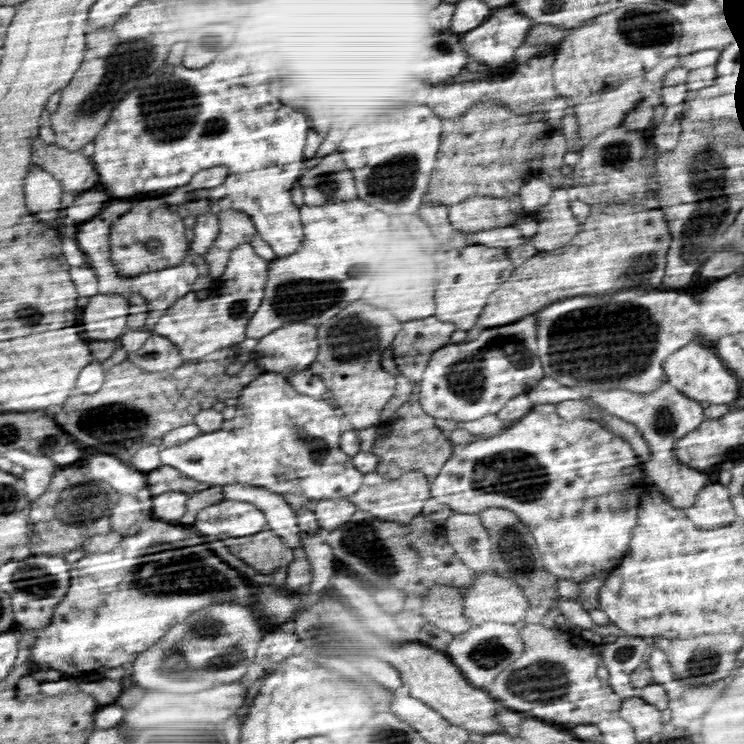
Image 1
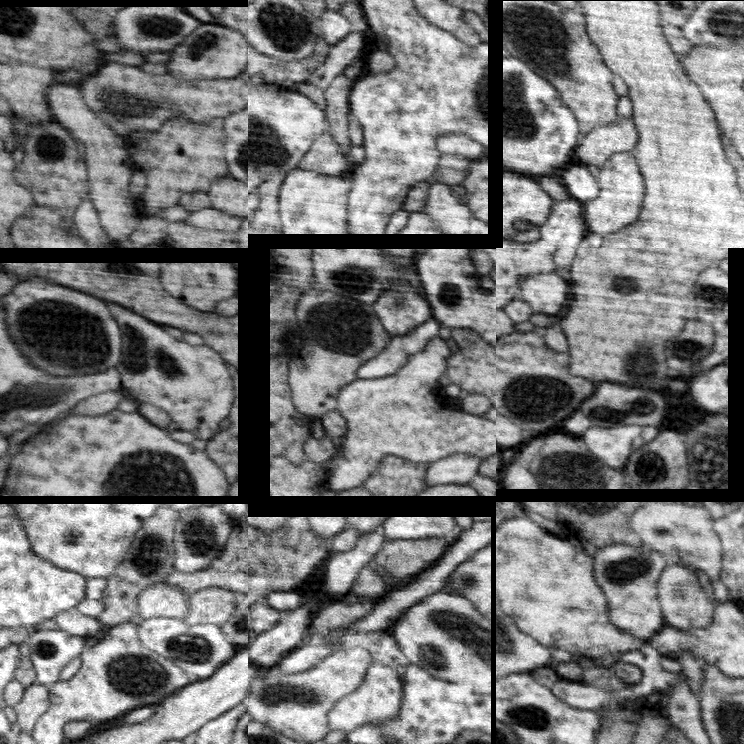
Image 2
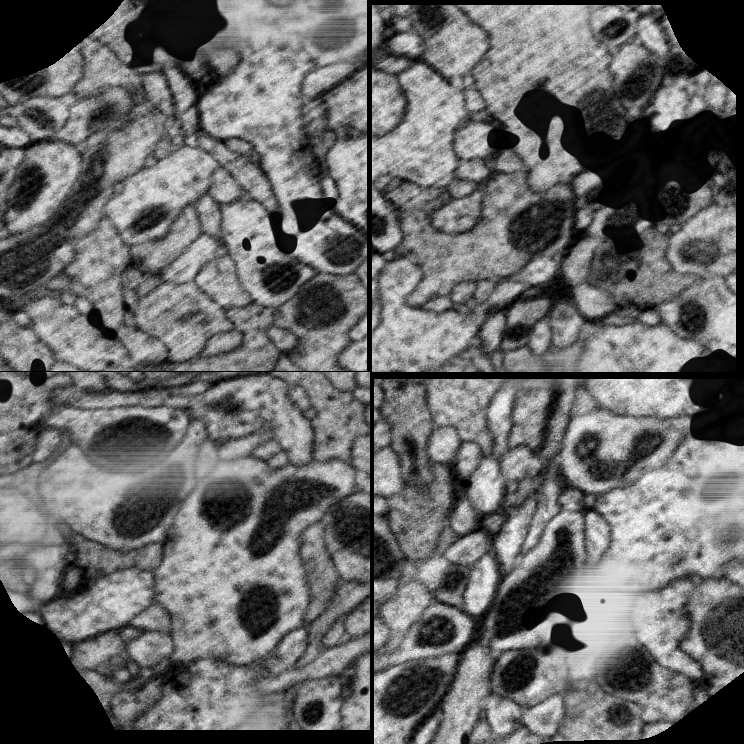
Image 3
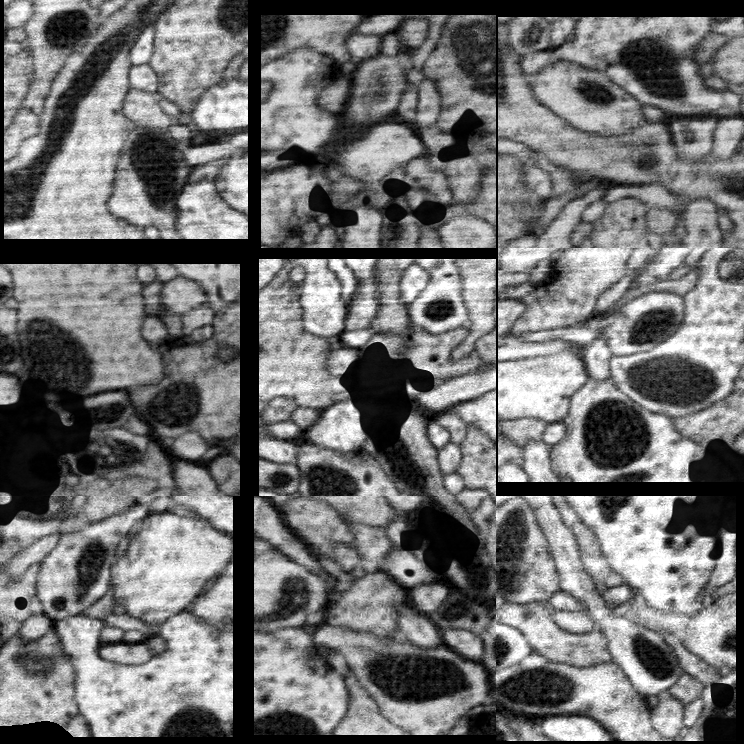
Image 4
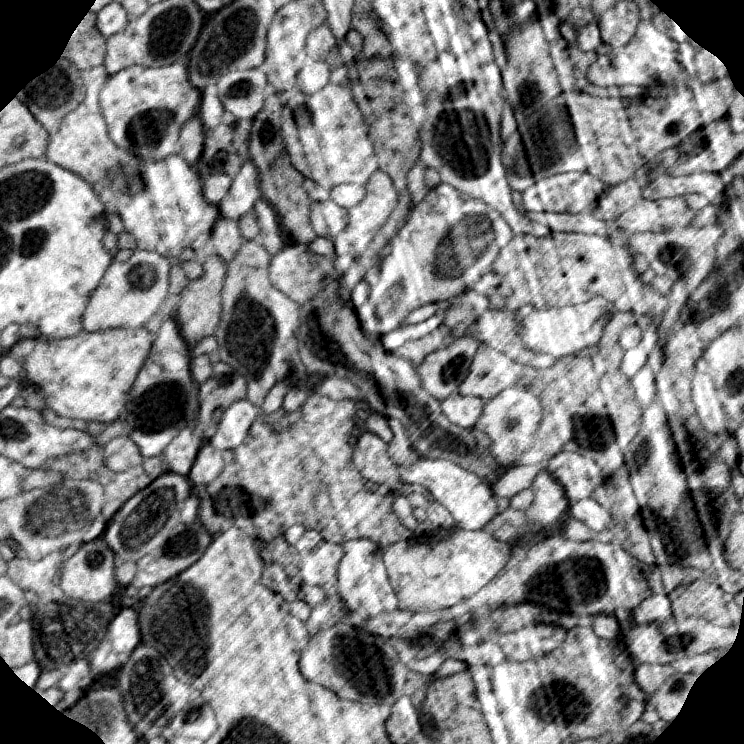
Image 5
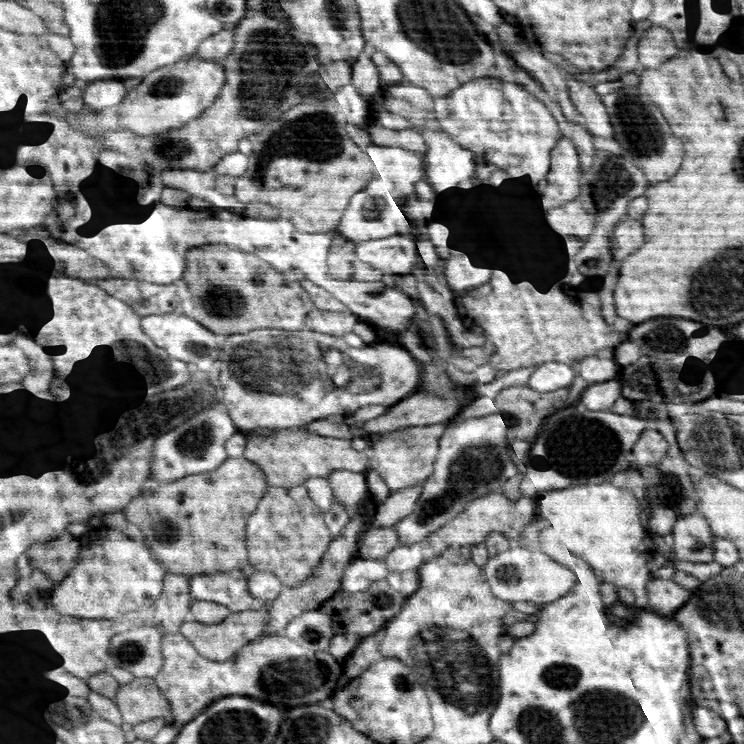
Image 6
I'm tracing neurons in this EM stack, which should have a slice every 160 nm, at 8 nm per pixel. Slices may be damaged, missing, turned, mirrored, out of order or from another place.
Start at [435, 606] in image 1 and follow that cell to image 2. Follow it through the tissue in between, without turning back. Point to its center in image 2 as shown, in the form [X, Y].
[212, 606]

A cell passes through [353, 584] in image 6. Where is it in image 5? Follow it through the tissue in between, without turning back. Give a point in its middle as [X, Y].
[243, 193]

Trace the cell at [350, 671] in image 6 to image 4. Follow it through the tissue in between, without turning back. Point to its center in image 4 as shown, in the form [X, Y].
[415, 629]

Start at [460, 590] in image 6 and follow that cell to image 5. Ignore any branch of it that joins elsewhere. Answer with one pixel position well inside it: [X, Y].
[161, 205]

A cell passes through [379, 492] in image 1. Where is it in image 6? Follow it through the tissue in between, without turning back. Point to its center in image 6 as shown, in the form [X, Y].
[349, 488]

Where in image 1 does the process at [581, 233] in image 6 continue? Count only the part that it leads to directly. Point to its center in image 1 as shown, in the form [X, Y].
[103, 317]

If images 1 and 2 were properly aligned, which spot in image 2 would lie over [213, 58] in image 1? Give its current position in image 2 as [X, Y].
[446, 26]

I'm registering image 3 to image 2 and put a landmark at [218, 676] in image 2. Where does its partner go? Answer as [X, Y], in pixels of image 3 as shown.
[466, 643]

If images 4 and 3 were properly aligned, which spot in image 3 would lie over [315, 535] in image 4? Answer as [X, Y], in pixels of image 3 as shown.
[532, 426]

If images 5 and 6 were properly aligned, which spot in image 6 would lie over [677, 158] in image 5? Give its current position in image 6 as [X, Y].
[63, 269]

